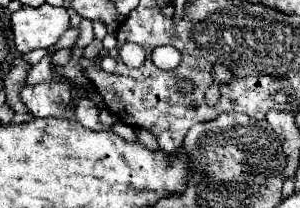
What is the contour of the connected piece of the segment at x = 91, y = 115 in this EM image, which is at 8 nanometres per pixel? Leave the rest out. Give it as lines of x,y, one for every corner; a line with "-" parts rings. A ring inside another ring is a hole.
84,97
84,99
78,101
78,105
76,105
76,117
88,129
96,129
96,131
110,129
110,127
102,125
102,121
100,121
100,107
92,99

